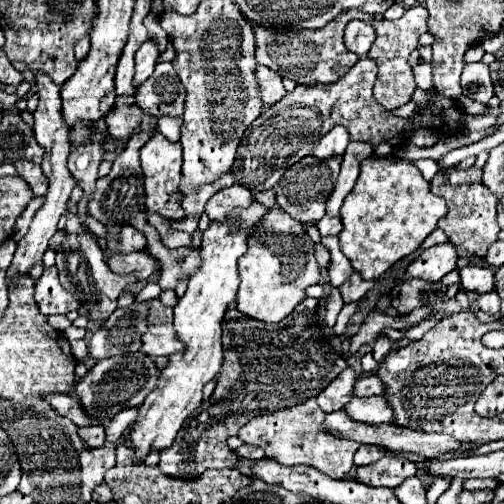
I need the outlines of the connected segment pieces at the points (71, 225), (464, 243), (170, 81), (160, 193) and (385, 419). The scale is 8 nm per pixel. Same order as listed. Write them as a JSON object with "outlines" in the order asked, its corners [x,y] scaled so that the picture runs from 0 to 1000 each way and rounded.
{"outlines":[[[[143,421],[135,427],[129,456],[139,464],[159,464],[171,458],[183,470],[192,472],[181,458],[167,454],[167,450],[157,442],[153,427]]],[[[933,331],[925,339],[913,335],[873,335],[853,359],[853,375],[861,387],[885,395],[889,427],[873,435],[873,454],[893,470],[893,482],[925,494],[944,510],[960,510],[968,490],[988,478],[992,450],[984,442],[984,391],[956,363],[956,335]]],[[[313,125],[302,153],[270,177],[270,208],[306,232],[357,232],[369,181],[337,125]]],[[[306,264],[298,280],[278,296],[278,323],[286,339],[286,367],[290,367],[290,415],[325,427],[329,435],[357,435],[365,431],[361,391],[353,383],[357,363],[357,335],[361,335],[361,288],[349,280],[333,280],[321,264]]],[[[698,788],[687,804],[687,819],[714,839],[754,843],[754,839],[778,839],[778,808],[770,808],[770,796],[762,788],[726,788],[710,792]]]]}

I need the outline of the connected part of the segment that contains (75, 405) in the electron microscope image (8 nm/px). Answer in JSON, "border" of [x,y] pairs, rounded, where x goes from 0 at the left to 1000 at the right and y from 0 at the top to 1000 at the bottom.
{"border":[[[103,780],[91,788],[91,796],[123,823],[135,827],[147,843],[155,847],[179,847],[190,835],[183,835],[183,827],[175,827],[175,819],[167,819],[159,796],[151,784],[119,784],[119,780]]]}

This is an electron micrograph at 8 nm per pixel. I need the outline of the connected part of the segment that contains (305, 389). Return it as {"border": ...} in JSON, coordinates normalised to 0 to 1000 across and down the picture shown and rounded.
{"border":[[[623,593],[619,617],[599,617],[599,621],[583,617],[579,625],[571,625],[563,637],[548,645],[532,645],[500,629],[484,629],[472,613],[452,613],[440,641],[444,724],[429,744],[433,764],[421,788],[409,800],[401,800],[397,812],[389,812],[389,819],[373,827],[373,835],[365,835],[365,843],[357,847],[357,859],[349,863],[345,883],[317,895],[317,919],[313,919],[317,935],[337,946],[385,950],[409,931],[468,931],[472,907],[448,883],[448,871],[456,863],[468,863],[476,847],[484,847],[508,823],[524,823],[532,815],[563,812],[587,800],[603,800],[619,788],[631,788],[631,780],[643,776],[651,760],[659,760],[659,752],[667,752],[667,744],[690,728],[679,704],[667,700],[663,688],[655,685],[631,637],[635,637],[631,593]]]}

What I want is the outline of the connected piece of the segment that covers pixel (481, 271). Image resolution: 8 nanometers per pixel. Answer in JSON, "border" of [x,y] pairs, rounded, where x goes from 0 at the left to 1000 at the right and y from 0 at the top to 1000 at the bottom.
{"border":[[[925,526],[913,534],[913,558],[925,577],[940,577],[940,581],[972,581],[984,569],[980,538],[972,530]]]}

